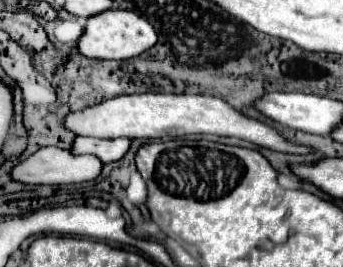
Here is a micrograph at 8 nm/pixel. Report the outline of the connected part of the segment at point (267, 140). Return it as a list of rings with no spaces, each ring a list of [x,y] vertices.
[[[130,94],[116,96],[104,100],[96,106],[88,106],[84,110],[70,112],[64,118],[64,128],[74,136],[92,136],[92,138],[144,138],[144,140],[160,140],[160,138],[176,138],[186,134],[216,134],[216,136],[236,136],[258,146],[290,152],[290,154],[308,154],[310,148],[294,146],[286,142],[272,126],[252,120],[238,110],[234,110],[222,98],[210,94]]]

